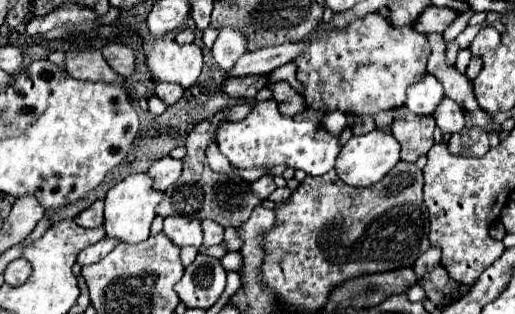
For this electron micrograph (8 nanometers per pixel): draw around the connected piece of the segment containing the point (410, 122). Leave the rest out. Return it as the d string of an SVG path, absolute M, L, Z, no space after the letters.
M401 106L395 110L395 122L391 124L391 132L401 144L401 160L415 162L421 154L427 154L433 142L435 120L433 116L417 116Z

